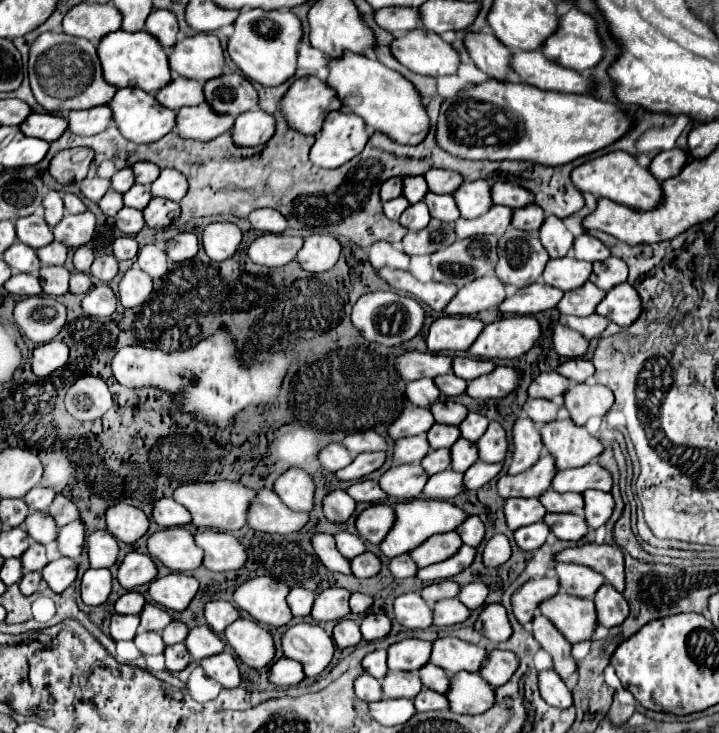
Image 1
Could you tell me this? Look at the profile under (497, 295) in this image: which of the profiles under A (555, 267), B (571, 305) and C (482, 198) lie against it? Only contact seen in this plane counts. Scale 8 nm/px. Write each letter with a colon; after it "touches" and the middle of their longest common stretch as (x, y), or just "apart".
A: apart
B: apart
C: apart

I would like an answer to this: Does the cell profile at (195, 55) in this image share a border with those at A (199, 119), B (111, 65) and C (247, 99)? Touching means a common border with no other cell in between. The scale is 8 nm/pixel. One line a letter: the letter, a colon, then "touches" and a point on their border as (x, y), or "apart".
A: apart
B: touches (169, 66)
C: touches (211, 78)

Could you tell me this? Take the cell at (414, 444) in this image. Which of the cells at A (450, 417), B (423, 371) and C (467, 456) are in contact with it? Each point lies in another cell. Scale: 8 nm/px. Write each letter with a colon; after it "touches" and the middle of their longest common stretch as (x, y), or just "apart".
A: apart
B: apart
C: apart

